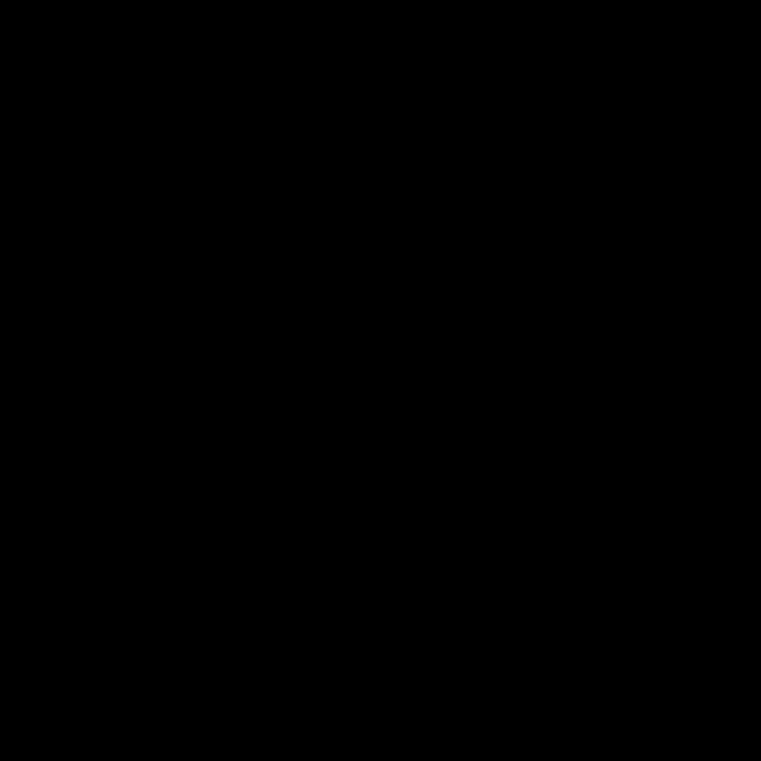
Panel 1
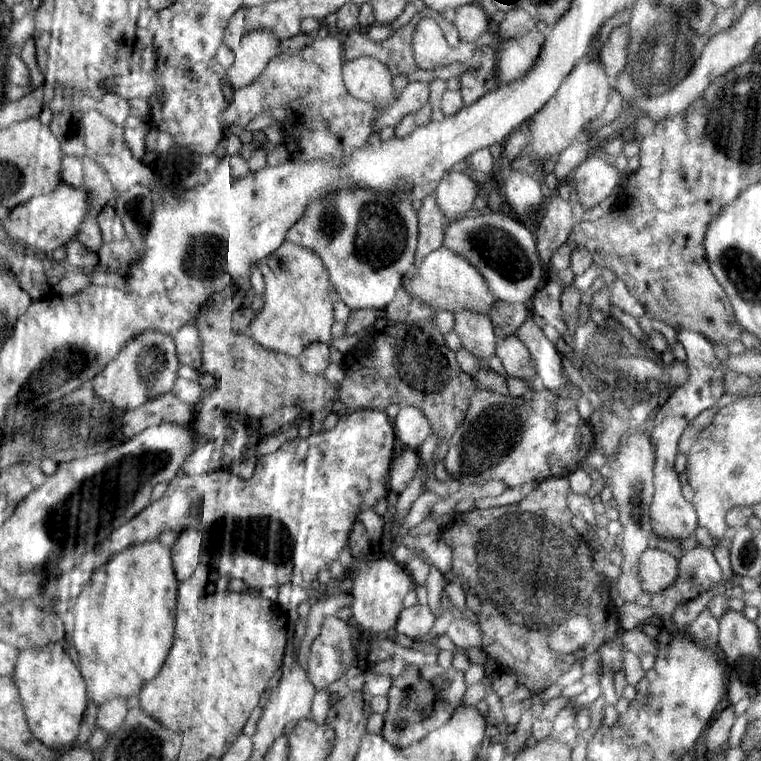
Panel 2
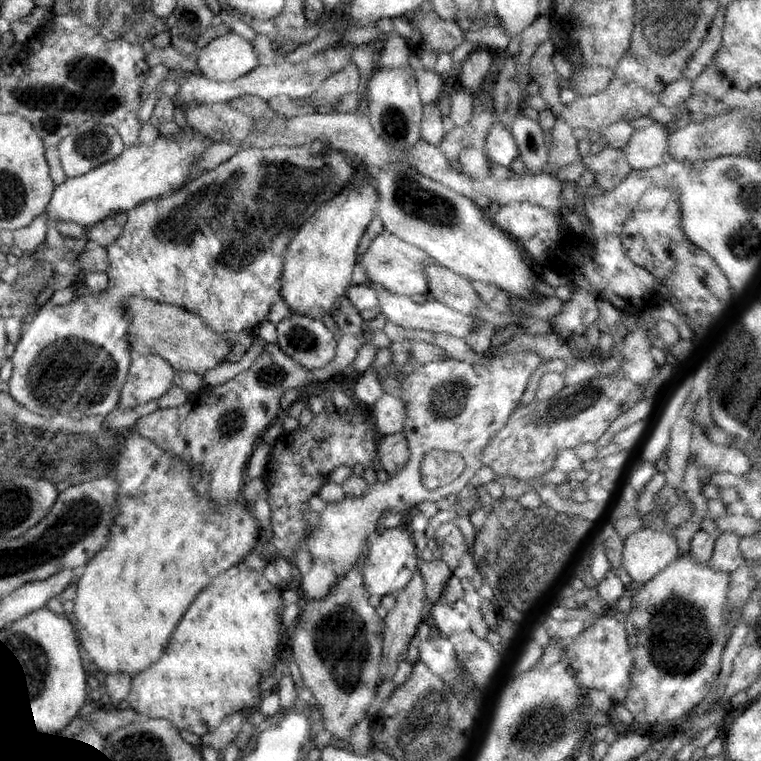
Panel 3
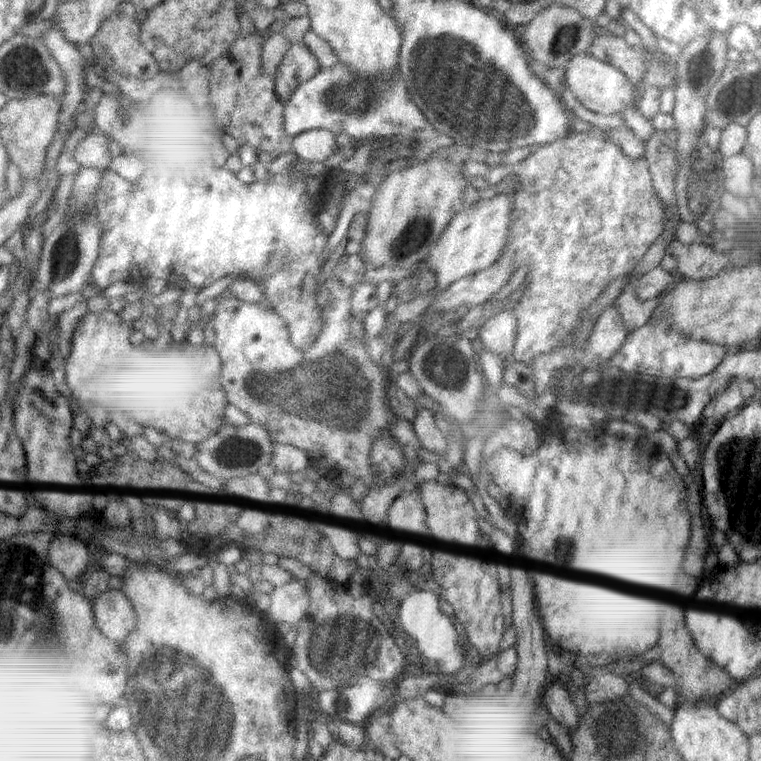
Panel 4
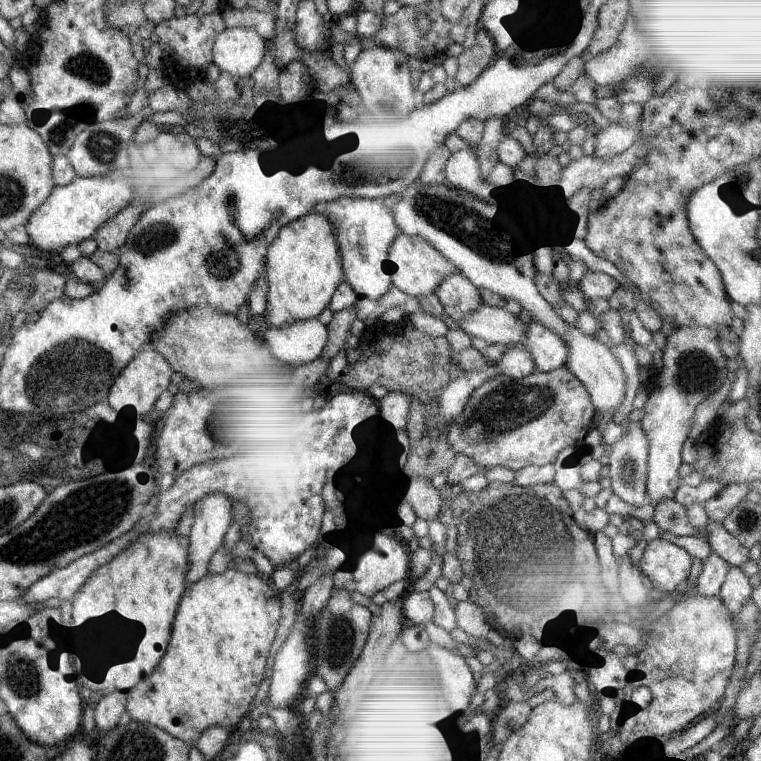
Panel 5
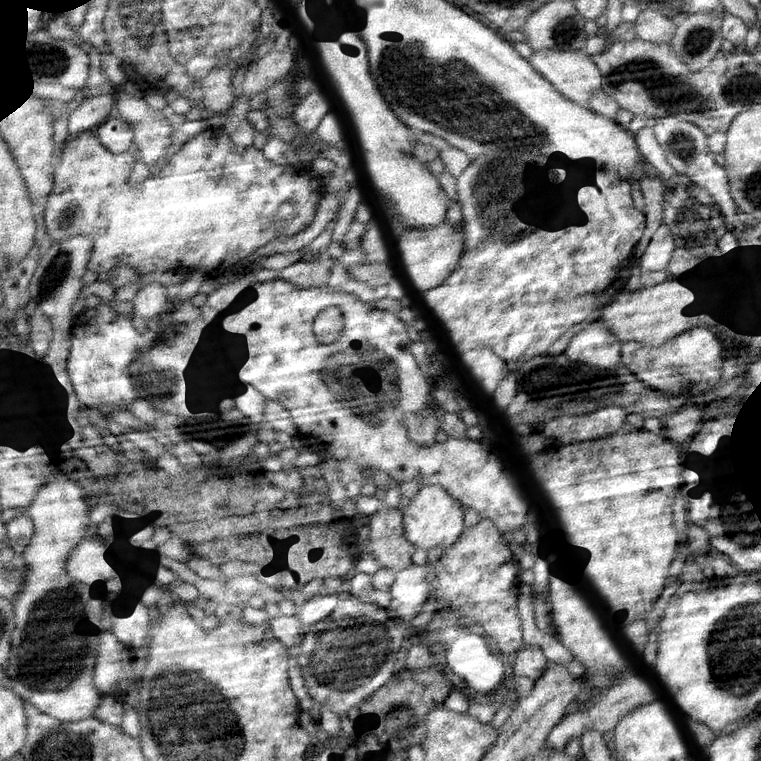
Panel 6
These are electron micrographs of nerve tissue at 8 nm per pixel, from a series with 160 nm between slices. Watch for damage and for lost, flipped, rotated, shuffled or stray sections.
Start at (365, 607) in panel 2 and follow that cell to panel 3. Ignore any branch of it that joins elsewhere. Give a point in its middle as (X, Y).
(391, 560)

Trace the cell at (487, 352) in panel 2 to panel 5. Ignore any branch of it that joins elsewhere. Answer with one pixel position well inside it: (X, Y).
(457, 296)

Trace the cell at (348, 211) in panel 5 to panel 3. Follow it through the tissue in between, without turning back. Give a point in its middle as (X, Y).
(434, 318)

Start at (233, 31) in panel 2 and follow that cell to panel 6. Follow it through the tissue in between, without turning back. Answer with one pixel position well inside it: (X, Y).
(578, 76)

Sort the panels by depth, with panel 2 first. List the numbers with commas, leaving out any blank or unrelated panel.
2, 5, 3, 6, 4

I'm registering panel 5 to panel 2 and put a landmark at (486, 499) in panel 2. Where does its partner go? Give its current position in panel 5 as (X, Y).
(487, 483)

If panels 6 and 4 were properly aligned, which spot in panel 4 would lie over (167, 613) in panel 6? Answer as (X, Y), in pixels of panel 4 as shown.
(161, 607)

